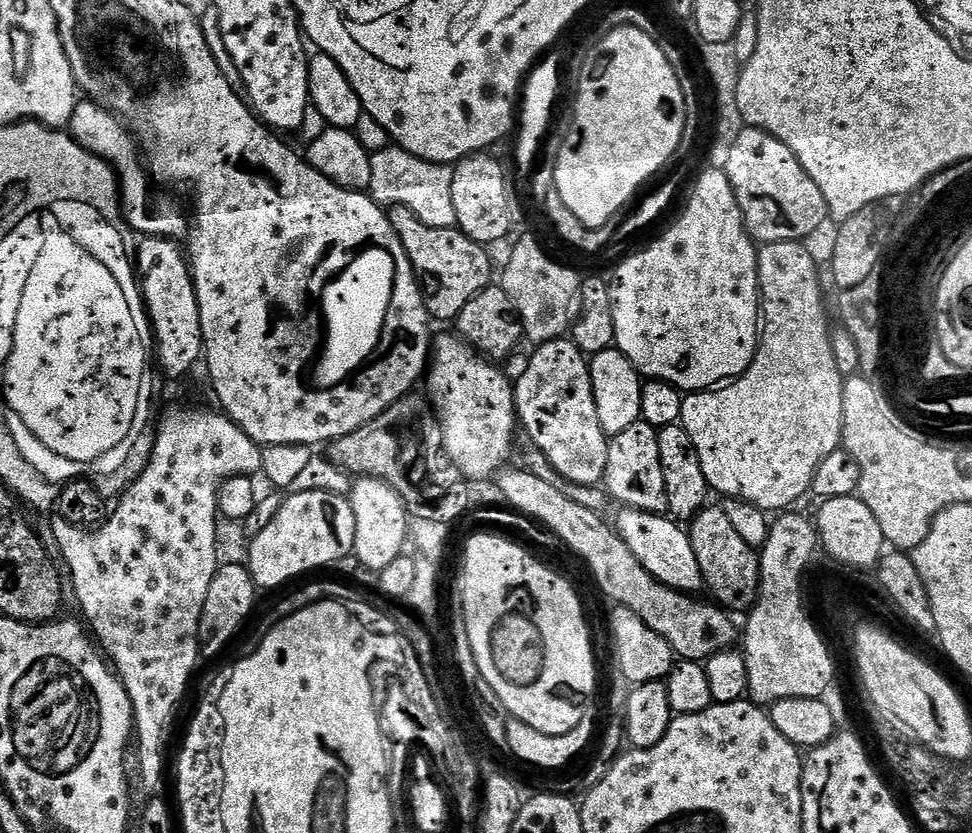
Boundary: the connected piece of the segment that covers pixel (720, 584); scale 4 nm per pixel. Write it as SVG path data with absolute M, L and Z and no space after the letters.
M705 506L687 525L694 558L698 558L698 566L702 570L704 588L712 591L711 599L729 613L744 614L756 603L756 595L760 593L760 557L757 549L742 542L730 518L726 518L723 507L712 507Z

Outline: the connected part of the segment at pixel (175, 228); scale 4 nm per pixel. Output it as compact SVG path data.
M81 99L72 115L70 131L83 148L98 154L112 165L120 182L123 217L135 233L144 238L163 238L176 242L189 231L189 217L180 209L179 202L164 192L152 192L153 181L142 163L142 156L132 133L112 113L90 99Z

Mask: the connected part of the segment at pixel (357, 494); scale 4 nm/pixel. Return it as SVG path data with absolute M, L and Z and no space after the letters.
M360 478L355 481L350 495L350 503L354 510L354 522L356 523L356 533L354 534L354 560L357 560L364 568L369 568L372 574L380 573L390 562L398 559L405 551L404 539L410 536L410 517L408 509L398 493L390 485L384 484L381 480L370 480Z

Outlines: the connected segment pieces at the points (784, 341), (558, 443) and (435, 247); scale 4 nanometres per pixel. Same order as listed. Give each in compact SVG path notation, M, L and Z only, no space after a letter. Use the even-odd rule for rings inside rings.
M787 240L763 245L757 251L762 331L752 365L741 376L715 390L687 393L679 422L686 434L690 434L694 450L698 450L698 462L702 462L702 474L706 474L709 489L713 493L721 492L721 497L744 500L755 508L763 508L768 514L791 509L795 500L807 497L818 462L842 444L842 390L846 378L834 363L820 272L815 258L804 247L803 243Z
M570 338L539 345L528 360L524 373L514 384L516 415L536 448L564 480L572 484L596 484L604 479L606 450L610 437L598 422L589 361Z
M392 206L387 209L388 221L394 228L394 234L402 242L406 254L412 263L412 269L416 272L416 279L420 282L420 290L424 294L424 305L429 317L433 321L448 320L455 321L456 315L470 302L470 298L477 296L484 288L493 283L492 260L488 257L489 249L482 244L476 244L465 232L459 228L435 229L419 220L409 208Z

